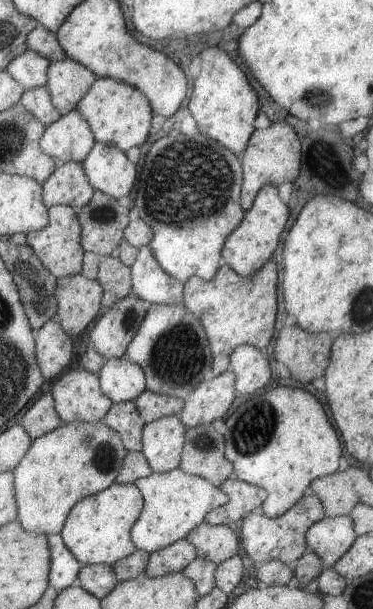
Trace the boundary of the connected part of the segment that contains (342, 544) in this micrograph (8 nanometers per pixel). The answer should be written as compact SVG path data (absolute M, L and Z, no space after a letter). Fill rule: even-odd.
M325 515L319 522L314 522L308 527L305 542L308 550L320 558L323 569L327 570L348 551L355 536L349 515L333 518Z

